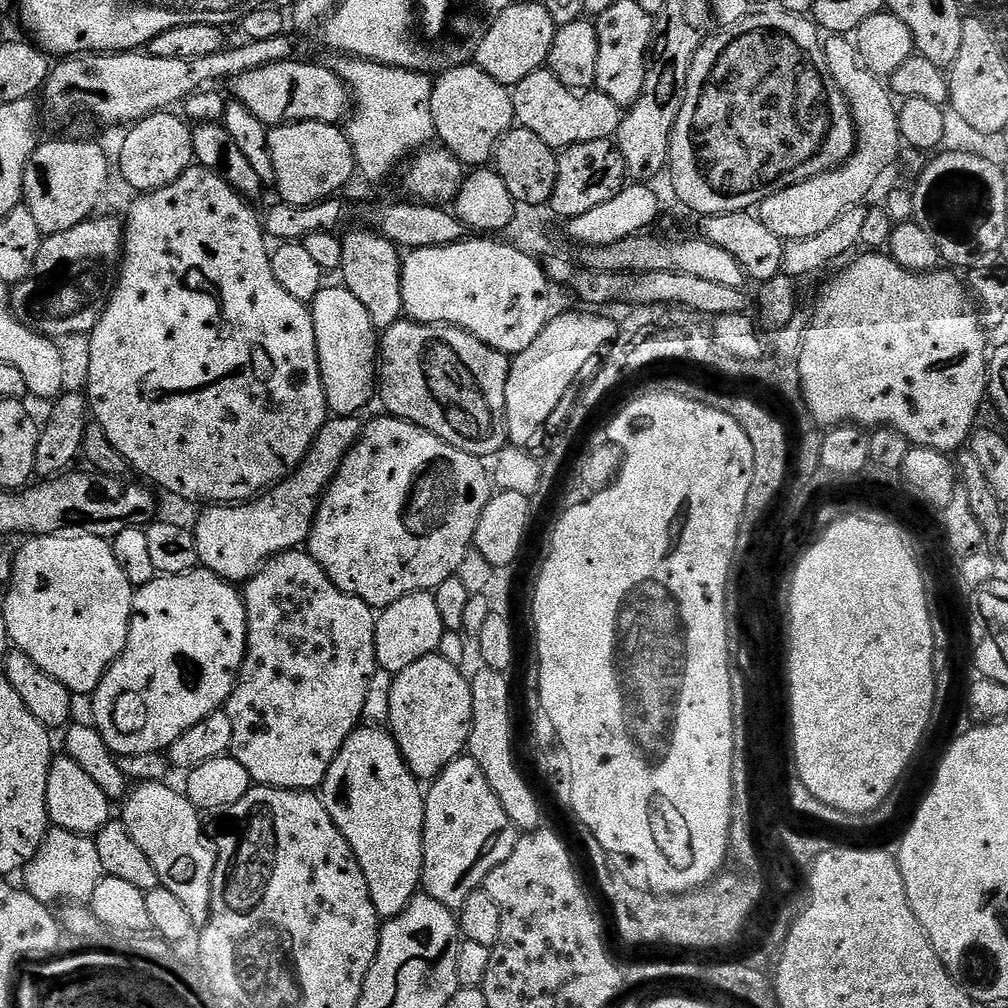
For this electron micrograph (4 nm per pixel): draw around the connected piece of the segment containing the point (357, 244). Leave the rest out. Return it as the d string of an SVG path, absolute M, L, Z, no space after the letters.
M367 230L368 232L352 232L349 236L343 237L344 245L342 246L342 262L339 271L344 272L343 287L350 290L350 294L354 294L354 298L358 298L358 302L362 302L362 306L366 306L366 310L372 319L372 325L378 330L383 330L394 326L405 315L404 303L402 302L402 263L401 249L395 244L381 236L375 230Z

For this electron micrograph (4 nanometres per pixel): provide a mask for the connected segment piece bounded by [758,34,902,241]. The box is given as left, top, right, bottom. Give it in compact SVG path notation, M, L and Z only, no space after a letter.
M832 34L823 41L826 66L834 78L834 82L840 87L840 92L848 100L852 111L852 121L856 123L856 146L852 149L852 155L837 168L831 168L828 172L818 174L809 180L799 180L791 184L786 190L766 198L758 206L758 215L762 226L767 226L773 234L778 234L782 241L794 238L814 238L814 234L822 234L822 230L828 229L836 219L842 218L846 210L863 205L864 199L872 192L872 187L884 176L884 171L891 169L896 163L896 157L900 153L902 141L900 139L900 118L897 105L890 91L889 85L881 77L875 76L862 62L855 43L847 35Z

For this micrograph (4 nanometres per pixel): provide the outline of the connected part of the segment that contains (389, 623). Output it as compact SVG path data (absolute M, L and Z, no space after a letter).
M415 592L399 599L379 615L375 630L377 665L385 672L401 672L413 665L419 658L433 655L445 636L446 629L439 617L435 595L429 592Z

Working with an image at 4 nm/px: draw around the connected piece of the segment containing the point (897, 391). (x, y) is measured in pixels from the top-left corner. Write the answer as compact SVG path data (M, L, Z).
M872 250L867 254L868 256L860 256L856 261L853 262L849 268L844 268L824 289L820 292L820 297L817 298L816 304L812 308L813 320L810 322L808 329L805 332L804 347L800 352L800 370L801 370L801 394L803 396L802 404L803 407L808 407L808 416L811 417L816 424L820 426L837 426L837 425L859 425L865 430L875 430L877 428L893 428L898 434L902 434L907 438L909 445L915 446L917 448L929 448L930 450L938 450L945 454L956 454L961 451L969 443L970 437L977 427L978 421L976 421L976 415L980 412L980 407L986 404L986 397L988 395L988 358L990 355L990 343L984 335L986 335L986 329L983 324L980 323L980 313L974 307L974 301L965 285L960 280L948 270L933 270L930 272L911 272L906 270L902 266L898 266L898 262L894 262L892 257L887 254L881 254L879 251Z

